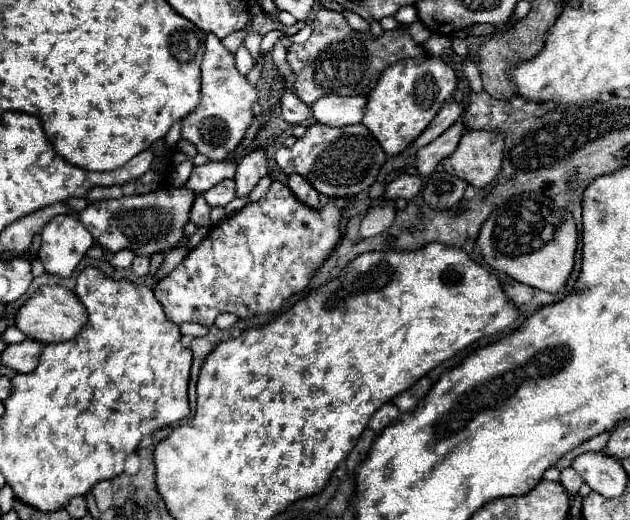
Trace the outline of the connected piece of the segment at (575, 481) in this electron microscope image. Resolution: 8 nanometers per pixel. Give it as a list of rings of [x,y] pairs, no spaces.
[[[567,467],[567,469],[563,469],[561,471],[561,479],[559,479],[559,483],[567,489],[567,493],[571,495],[571,499],[573,499],[573,495],[579,491],[579,487],[583,485],[583,479],[577,475],[577,471],[573,469],[573,467]]]

